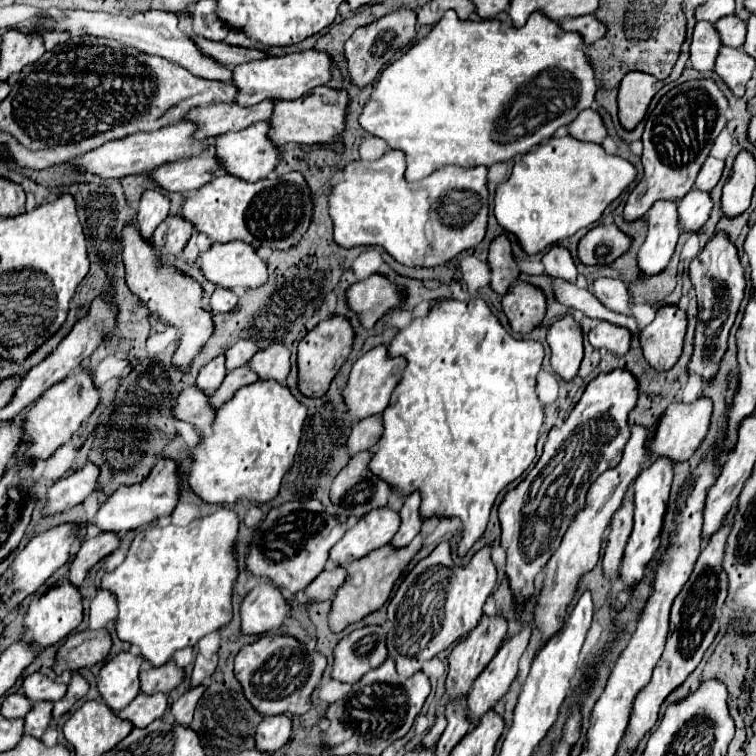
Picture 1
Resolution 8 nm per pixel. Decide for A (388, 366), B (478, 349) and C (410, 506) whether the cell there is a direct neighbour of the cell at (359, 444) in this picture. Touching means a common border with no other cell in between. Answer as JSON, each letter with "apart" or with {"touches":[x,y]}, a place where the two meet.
{"A":{"touches":[366,417]},"B":{"touches":[381,432]},"C":"apart"}

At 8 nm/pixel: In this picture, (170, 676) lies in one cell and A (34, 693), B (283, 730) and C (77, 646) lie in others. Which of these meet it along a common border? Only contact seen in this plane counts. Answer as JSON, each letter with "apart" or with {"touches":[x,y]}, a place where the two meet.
{"A":"apart","B":"apart","C":"apart"}

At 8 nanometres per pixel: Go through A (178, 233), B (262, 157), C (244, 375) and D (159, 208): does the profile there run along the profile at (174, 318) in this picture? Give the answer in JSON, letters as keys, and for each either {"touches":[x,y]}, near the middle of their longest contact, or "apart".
{"A":{"touches":[157,257]},"B":"apart","C":"apart","D":{"touches":[140,234]}}

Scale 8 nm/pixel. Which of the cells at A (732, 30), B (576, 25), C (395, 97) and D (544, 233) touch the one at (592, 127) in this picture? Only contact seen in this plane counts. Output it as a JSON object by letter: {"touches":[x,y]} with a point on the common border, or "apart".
{"A":"apart","B":"apart","C":{"touches":[578,113]},"D":{"touches":[583,141]}}

